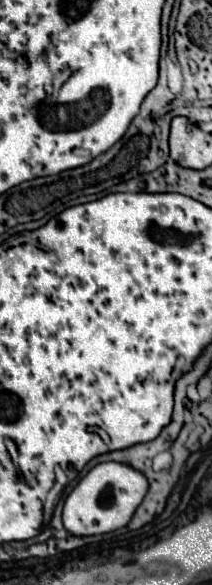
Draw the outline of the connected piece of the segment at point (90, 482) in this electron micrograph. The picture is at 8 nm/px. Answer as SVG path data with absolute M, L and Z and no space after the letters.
M121 463L95 465L69 493L63 505L63 525L73 535L101 535L125 527L131 515L141 505L149 485L139 471L123 467Z

